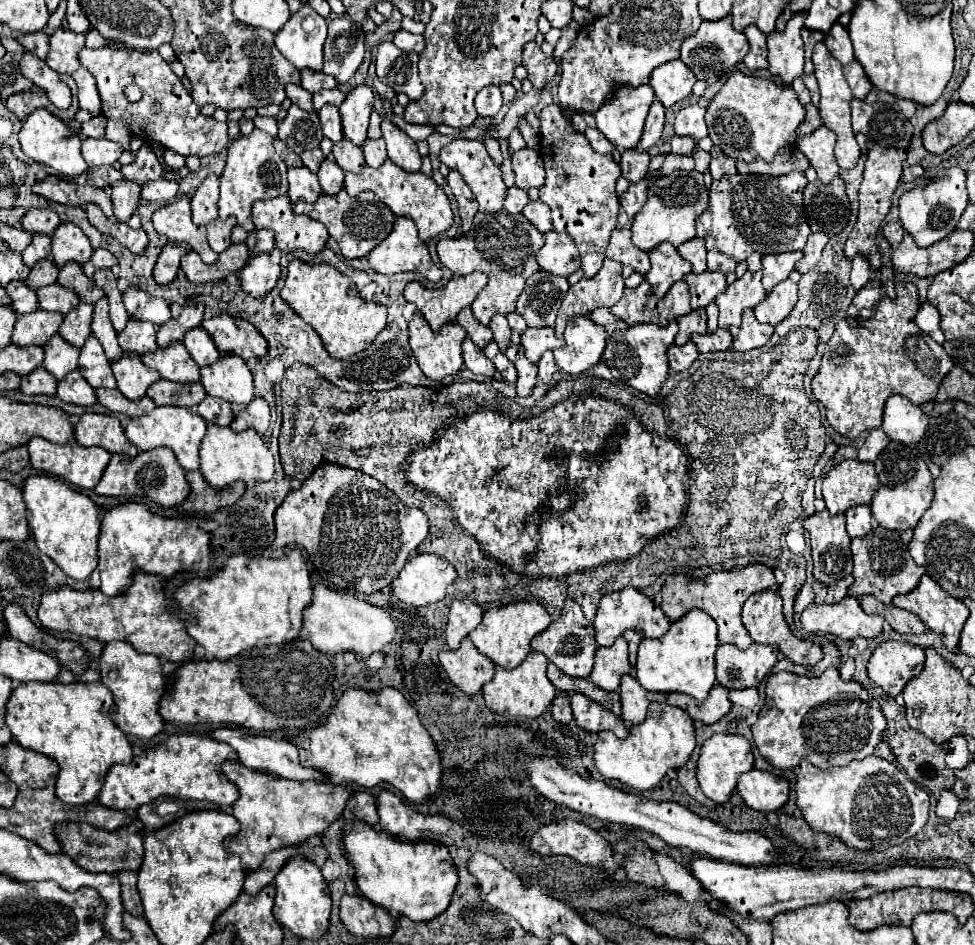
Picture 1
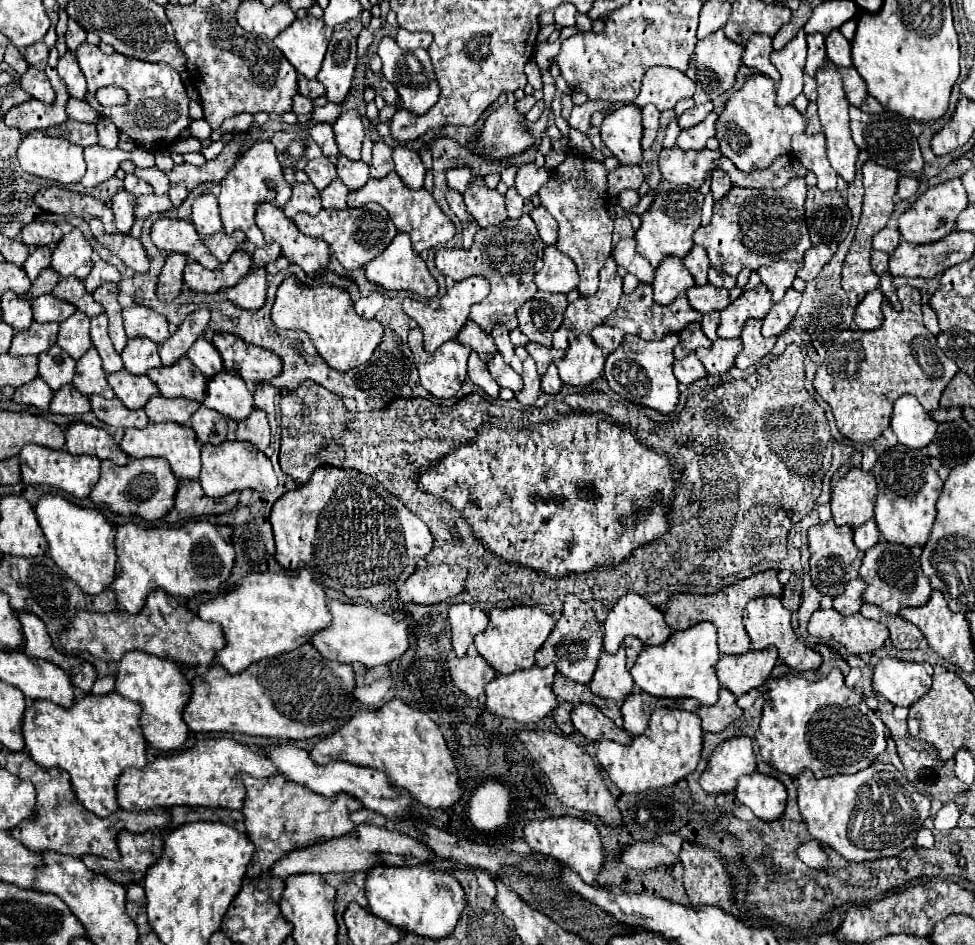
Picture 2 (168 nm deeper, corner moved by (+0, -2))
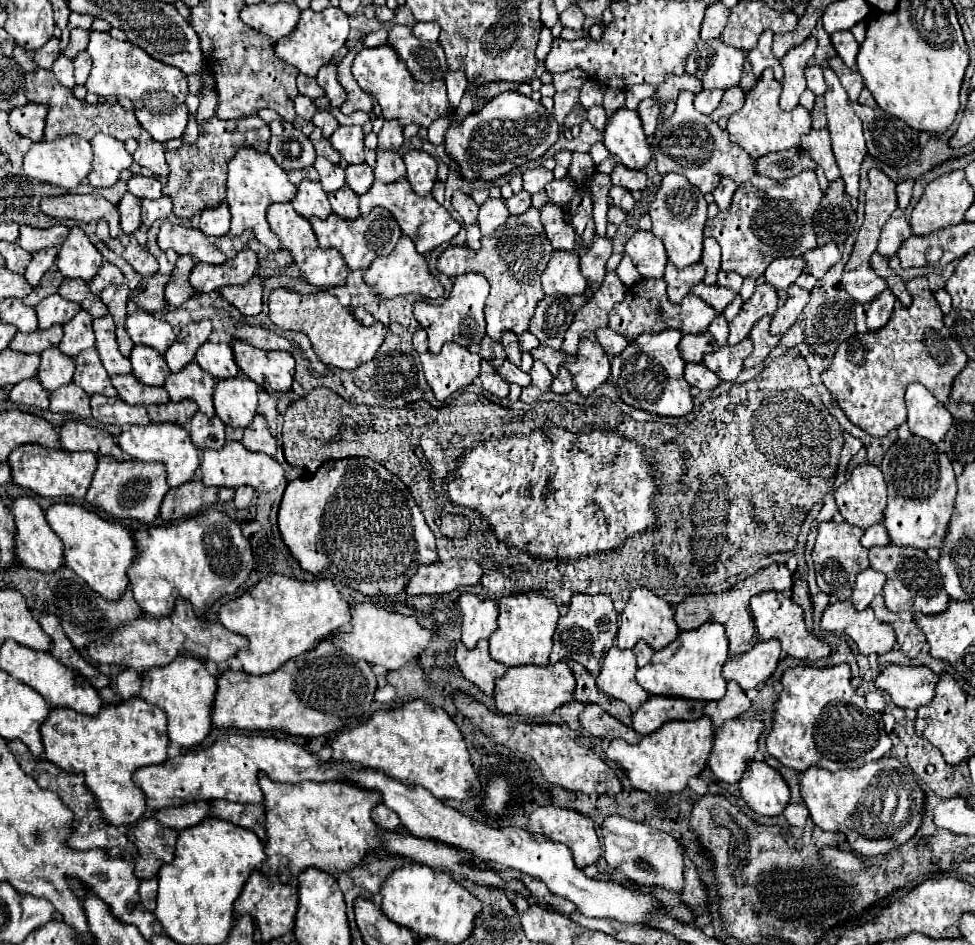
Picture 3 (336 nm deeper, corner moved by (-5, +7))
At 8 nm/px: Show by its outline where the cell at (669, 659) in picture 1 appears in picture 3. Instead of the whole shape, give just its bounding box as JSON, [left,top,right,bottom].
[637,621,729,701]

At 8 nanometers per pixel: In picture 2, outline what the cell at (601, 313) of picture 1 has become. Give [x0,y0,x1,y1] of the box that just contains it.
[590,324,624,354]

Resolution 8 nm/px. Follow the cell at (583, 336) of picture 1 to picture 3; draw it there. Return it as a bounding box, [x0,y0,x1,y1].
[565,337,611,395]

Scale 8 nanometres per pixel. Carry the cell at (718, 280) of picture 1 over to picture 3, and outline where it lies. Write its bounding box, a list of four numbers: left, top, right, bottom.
[691,283,735,313]

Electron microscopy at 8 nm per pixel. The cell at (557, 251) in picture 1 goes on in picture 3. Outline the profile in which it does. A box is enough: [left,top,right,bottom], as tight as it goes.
[541,251,587,295]

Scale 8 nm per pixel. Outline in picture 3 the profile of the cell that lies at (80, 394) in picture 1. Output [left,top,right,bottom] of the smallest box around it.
[49,383,91,417]

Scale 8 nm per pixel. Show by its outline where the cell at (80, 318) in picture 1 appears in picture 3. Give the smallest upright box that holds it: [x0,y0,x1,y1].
[59,309,95,357]

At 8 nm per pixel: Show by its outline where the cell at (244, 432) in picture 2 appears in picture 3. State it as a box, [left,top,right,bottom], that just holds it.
[241,413,277,455]

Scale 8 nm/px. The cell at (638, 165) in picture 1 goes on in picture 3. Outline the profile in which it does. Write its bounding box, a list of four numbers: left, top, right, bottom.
[611,165,647,191]

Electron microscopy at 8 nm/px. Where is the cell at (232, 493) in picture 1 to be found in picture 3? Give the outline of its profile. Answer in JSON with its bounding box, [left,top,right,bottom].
[161,479,235,521]

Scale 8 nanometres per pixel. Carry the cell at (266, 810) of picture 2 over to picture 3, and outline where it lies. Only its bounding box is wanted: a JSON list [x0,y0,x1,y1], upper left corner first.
[259,773,381,883]

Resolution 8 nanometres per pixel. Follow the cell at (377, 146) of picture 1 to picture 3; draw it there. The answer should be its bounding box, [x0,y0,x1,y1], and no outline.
[375,149,405,183]

